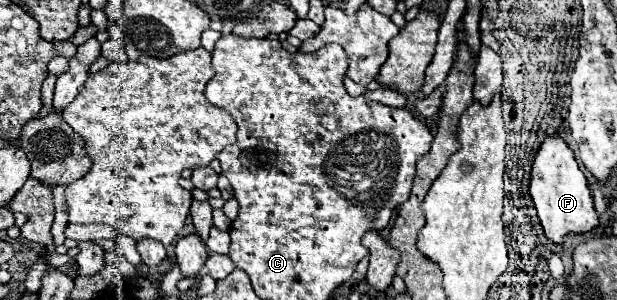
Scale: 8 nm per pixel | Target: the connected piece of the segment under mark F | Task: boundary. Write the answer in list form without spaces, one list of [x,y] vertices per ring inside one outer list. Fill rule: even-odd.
[[[546,137],[540,151],[536,153],[532,165],[532,181],[530,181],[530,195],[538,209],[540,223],[544,227],[544,235],[552,243],[562,243],[562,239],[570,233],[590,233],[598,227],[596,209],[592,203],[592,195],[588,189],[588,181],[580,171],[574,153],[570,147],[558,137]]]

